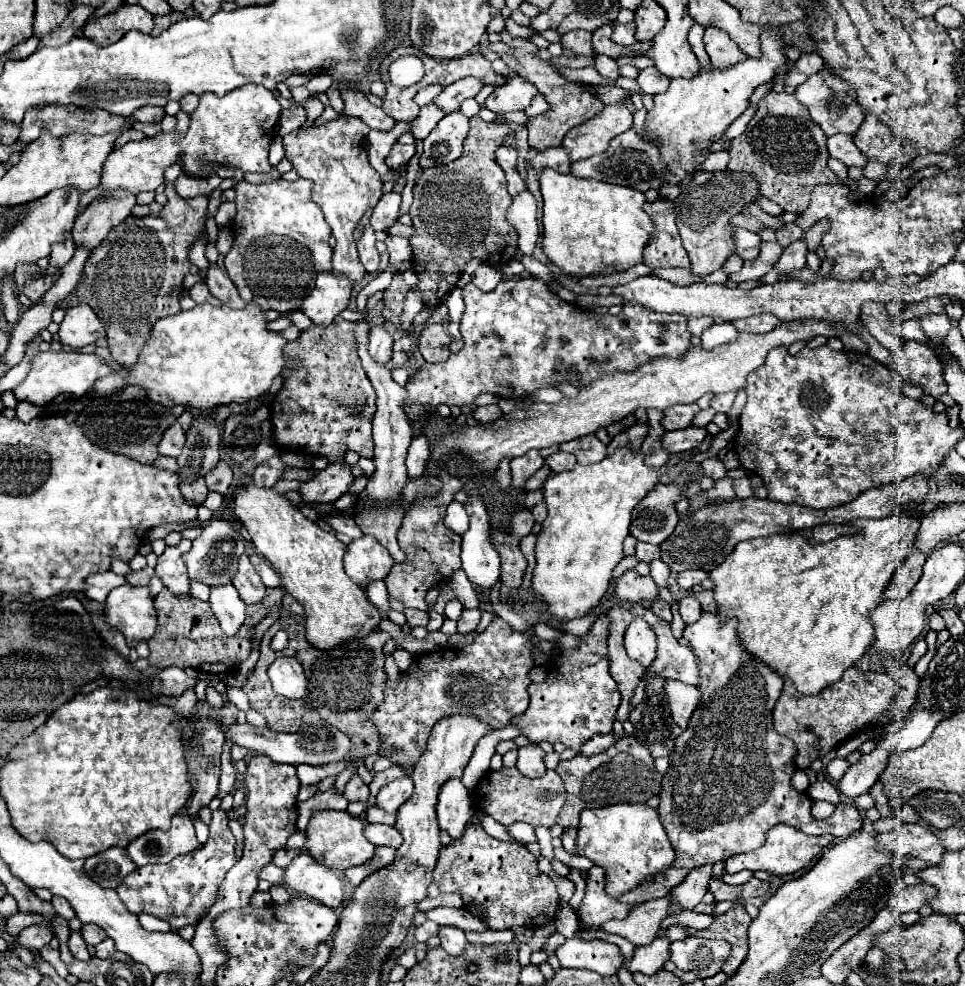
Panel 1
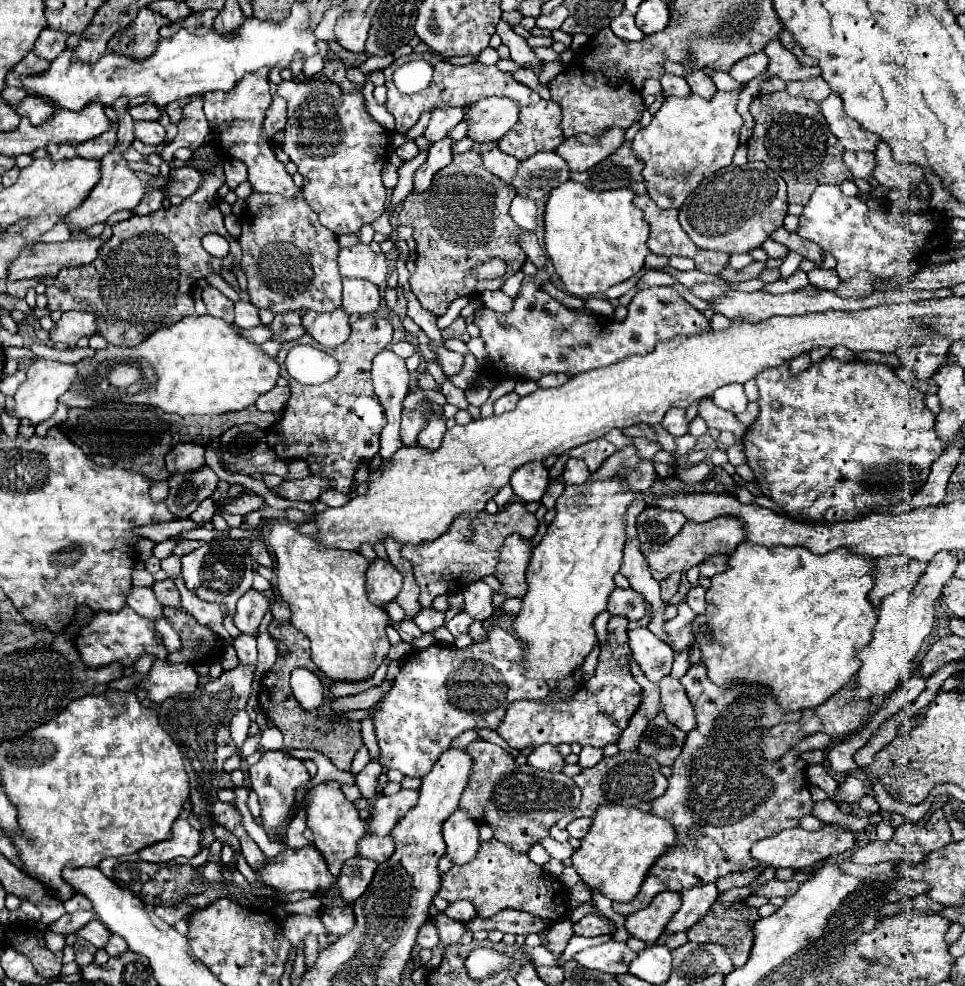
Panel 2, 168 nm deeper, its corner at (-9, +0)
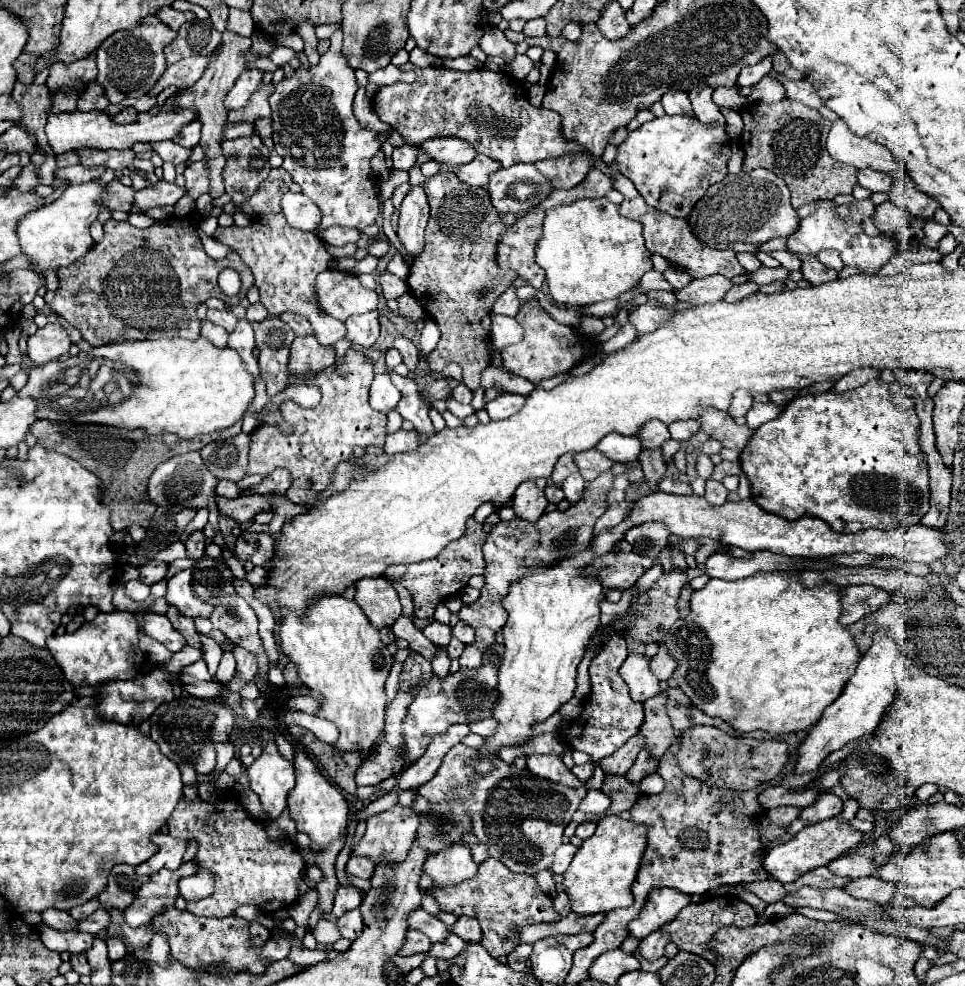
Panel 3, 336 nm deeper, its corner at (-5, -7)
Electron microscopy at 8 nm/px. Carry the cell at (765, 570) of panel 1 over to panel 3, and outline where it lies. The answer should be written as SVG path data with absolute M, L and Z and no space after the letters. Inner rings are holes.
M758 573L752 575L748 579L742 581L712 581L700 589L694 591L690 597L690 613L686 619L676 621L672 625L672 629L668 631L668 635L664 635L664 645L668 647L668 653L672 655L672 659L678 661L678 667L674 671L674 681L678 683L678 687L688 695L688 699L692 701L694 707L700 707L700 711L704 711L710 717L720 717L722 721L726 721L732 729L740 731L740 733L750 733L750 731L766 731L768 735L784 735L784 733L800 733L806 731L808 727L812 727L822 711L834 701L838 699L838 695L844 691L852 671L858 665L858 649L856 643L852 639L852 635L838 623L840 617L840 587L826 583L824 587L814 587L814 589L806 589L800 585L800 581L796 579L796 573Z

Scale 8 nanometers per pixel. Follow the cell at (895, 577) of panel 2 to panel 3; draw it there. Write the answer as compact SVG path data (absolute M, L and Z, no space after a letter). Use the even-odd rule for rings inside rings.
M850 585L840 591L840 601L842 601L840 625L850 625L870 615L878 607L886 605L890 601L890 595L874 585Z

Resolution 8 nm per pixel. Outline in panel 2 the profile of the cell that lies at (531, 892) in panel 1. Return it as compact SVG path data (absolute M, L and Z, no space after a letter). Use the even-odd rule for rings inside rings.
M488 840L482 842L478 848L478 854L474 860L470 860L464 866L454 864L446 874L442 874L442 886L438 896L442 896L448 902L454 900L470 900L478 912L480 918L490 918L496 912L504 910L504 908L514 908L514 910L522 910L522 912L530 912L534 916L540 916L544 920L562 920L568 914L568 898L566 898L566 888L562 886L562 882L550 874L546 874L538 864L534 864L528 854L518 854L512 848L508 848L506 844L500 844L498 840Z

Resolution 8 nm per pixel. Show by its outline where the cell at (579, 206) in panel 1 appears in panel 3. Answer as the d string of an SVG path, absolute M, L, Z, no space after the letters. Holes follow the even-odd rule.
M606 197L580 199L572 205L550 209L544 219L544 237L536 247L536 263L546 271L550 297L570 307L618 299L622 293L634 289L642 275L652 269L640 223L622 217L618 205Z

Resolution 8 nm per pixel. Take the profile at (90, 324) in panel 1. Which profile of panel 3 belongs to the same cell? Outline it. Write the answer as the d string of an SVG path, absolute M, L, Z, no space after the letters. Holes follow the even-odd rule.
M48 323L46 327L38 329L34 335L28 337L28 357L36 363L48 363L58 359L62 353L70 349L70 337L58 323Z

